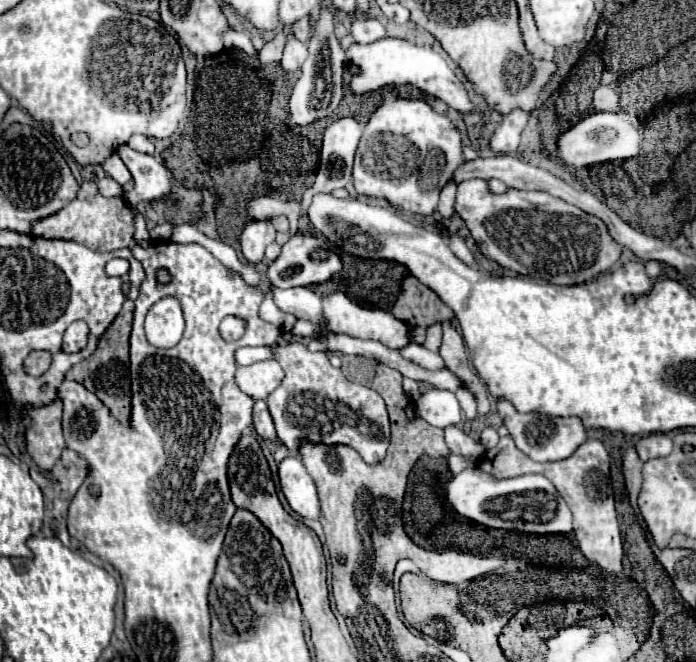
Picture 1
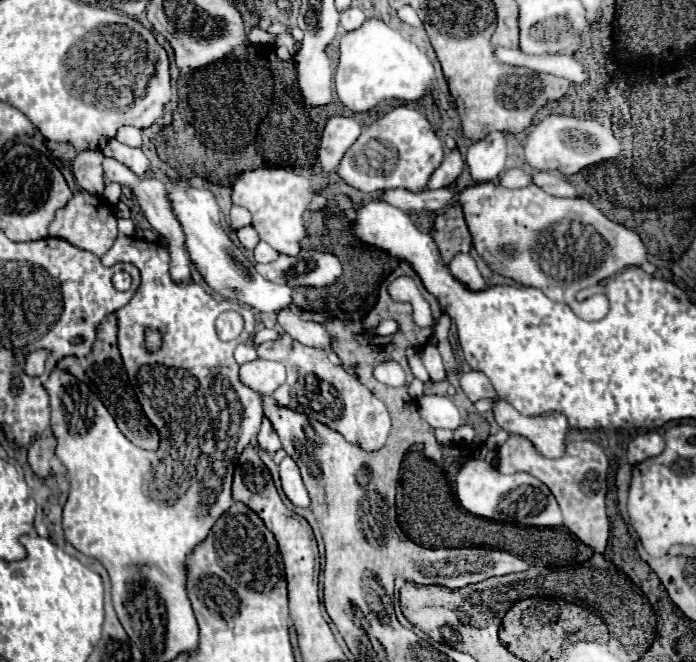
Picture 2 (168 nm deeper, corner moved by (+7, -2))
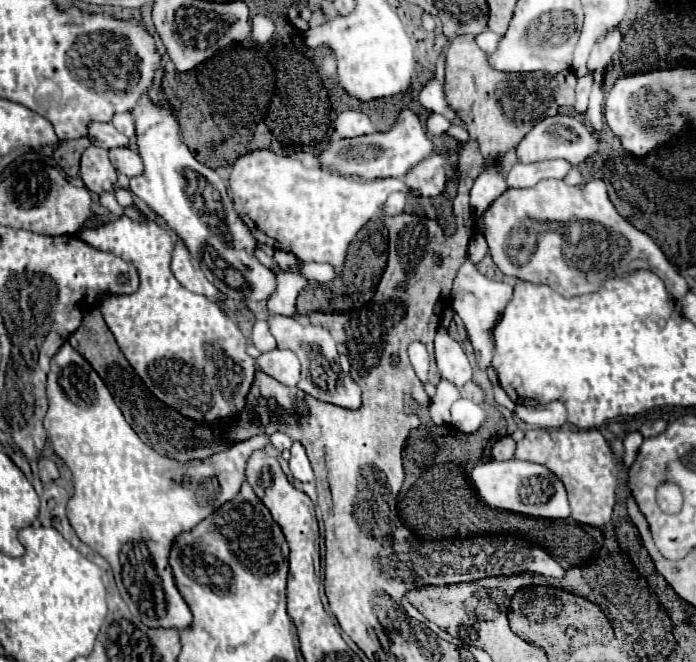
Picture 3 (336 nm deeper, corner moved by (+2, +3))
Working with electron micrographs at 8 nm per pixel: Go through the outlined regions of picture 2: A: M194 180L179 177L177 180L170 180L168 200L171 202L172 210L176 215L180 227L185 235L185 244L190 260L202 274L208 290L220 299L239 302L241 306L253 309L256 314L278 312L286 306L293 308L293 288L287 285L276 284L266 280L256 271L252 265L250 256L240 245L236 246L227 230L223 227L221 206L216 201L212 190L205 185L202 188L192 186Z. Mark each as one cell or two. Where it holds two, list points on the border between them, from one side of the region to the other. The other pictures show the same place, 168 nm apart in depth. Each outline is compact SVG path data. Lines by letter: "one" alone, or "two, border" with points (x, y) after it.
A: one

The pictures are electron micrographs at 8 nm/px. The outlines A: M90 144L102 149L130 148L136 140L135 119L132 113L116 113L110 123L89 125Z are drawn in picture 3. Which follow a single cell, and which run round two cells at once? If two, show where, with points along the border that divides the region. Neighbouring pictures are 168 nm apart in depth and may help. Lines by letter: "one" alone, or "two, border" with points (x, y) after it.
A: two, border (110, 123), (122, 132), (132, 143)

